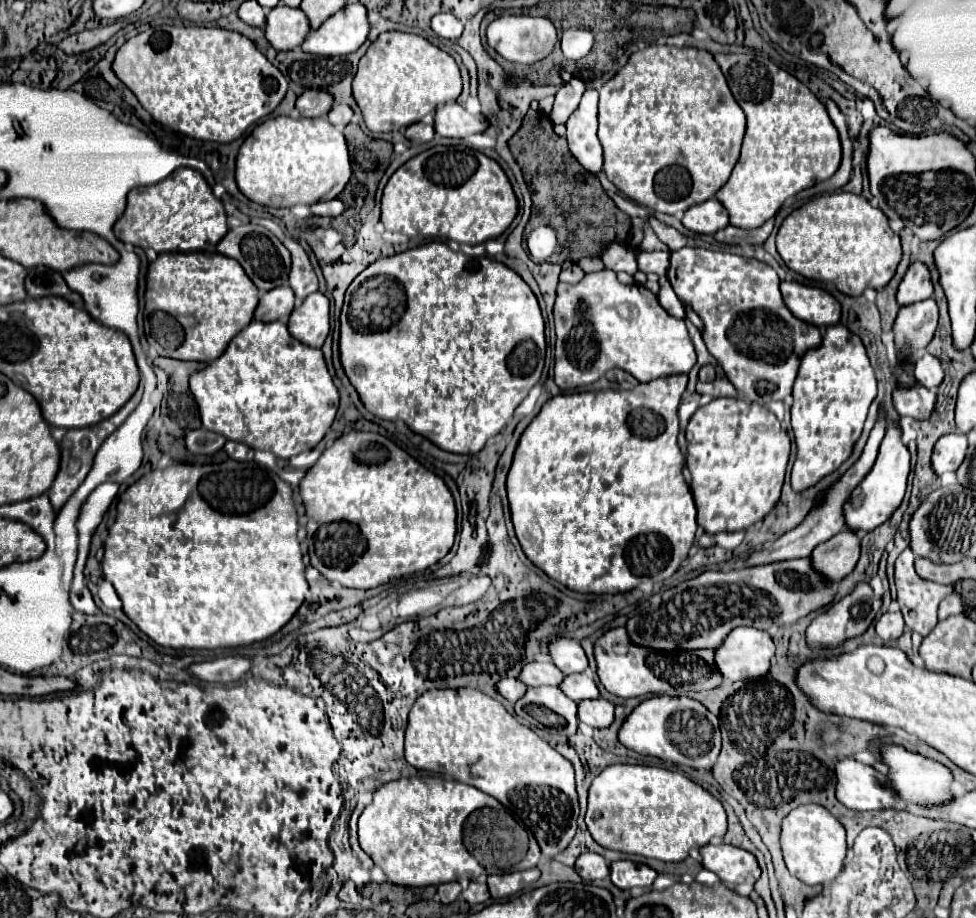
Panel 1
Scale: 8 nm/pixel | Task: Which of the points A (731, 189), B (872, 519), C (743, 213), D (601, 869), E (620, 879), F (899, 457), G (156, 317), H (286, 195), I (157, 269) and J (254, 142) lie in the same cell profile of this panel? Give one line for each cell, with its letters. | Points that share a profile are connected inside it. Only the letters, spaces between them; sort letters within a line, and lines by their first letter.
A C
B F
D
E
G I
H J

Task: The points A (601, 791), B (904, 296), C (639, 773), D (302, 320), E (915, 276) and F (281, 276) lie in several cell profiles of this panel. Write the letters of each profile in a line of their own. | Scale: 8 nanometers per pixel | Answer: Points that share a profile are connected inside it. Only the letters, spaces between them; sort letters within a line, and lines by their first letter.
A C
B E
D
F

